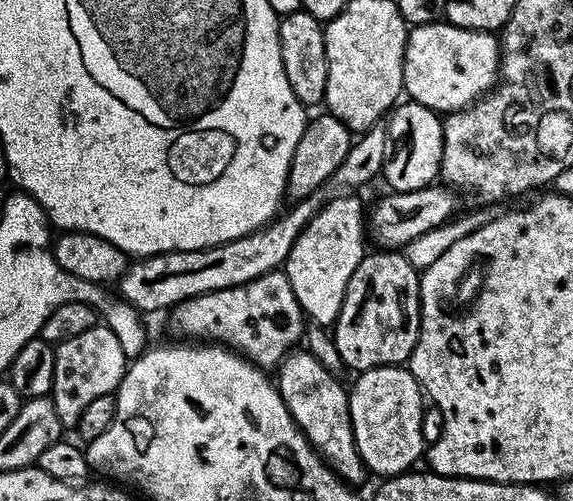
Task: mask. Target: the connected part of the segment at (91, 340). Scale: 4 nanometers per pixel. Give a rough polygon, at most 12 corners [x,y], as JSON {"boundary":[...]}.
{"boundary":[[105,323],[55,345],[48,396],[63,430],[128,368]]}

